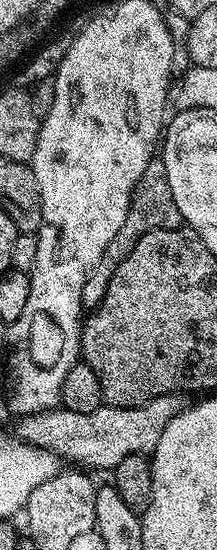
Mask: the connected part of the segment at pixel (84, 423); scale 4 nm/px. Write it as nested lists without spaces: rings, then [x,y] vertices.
[[[182,394],[162,395],[161,397],[153,397],[149,401],[145,401],[145,405],[137,405],[136,407],[108,407],[106,405],[99,407],[93,413],[73,413],[66,409],[56,409],[54,411],[42,411],[36,415],[24,415],[18,420],[19,435],[18,438],[24,444],[30,445],[36,449],[50,451],[52,455],[60,460],[66,461],[68,464],[78,465],[83,469],[92,469],[91,467],[107,467],[113,469],[122,459],[130,455],[146,455],[150,456],[155,450],[157,441],[161,441],[161,433],[165,429],[165,425],[173,417],[177,417],[177,413],[183,410],[185,400]]]

